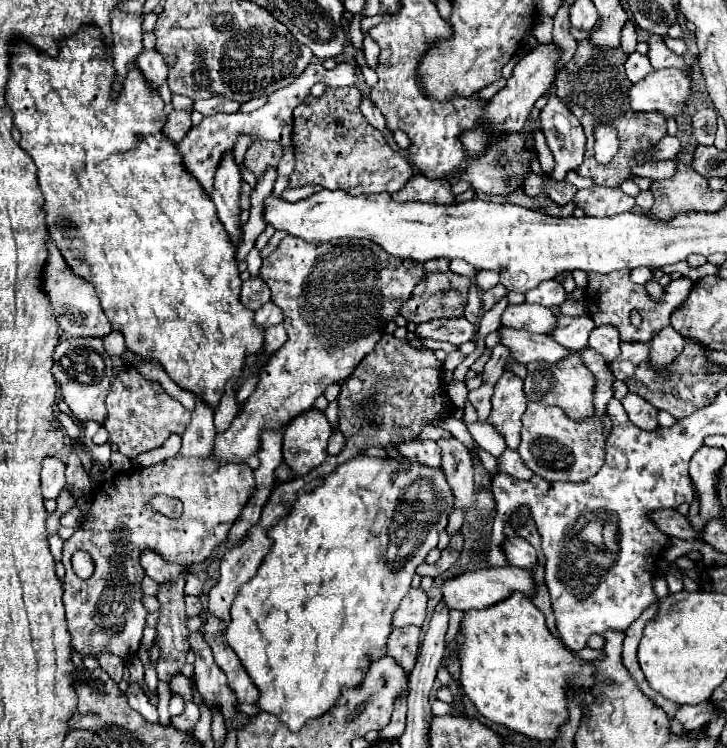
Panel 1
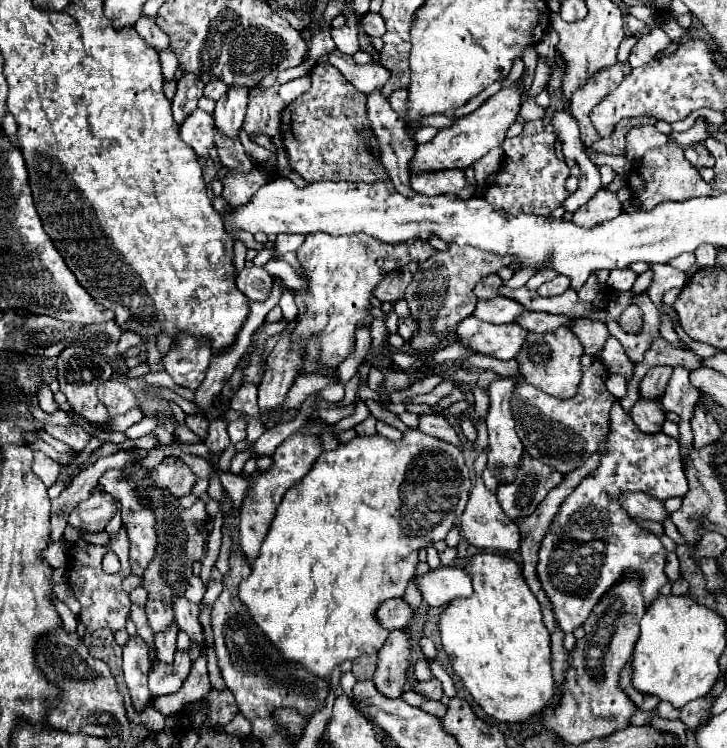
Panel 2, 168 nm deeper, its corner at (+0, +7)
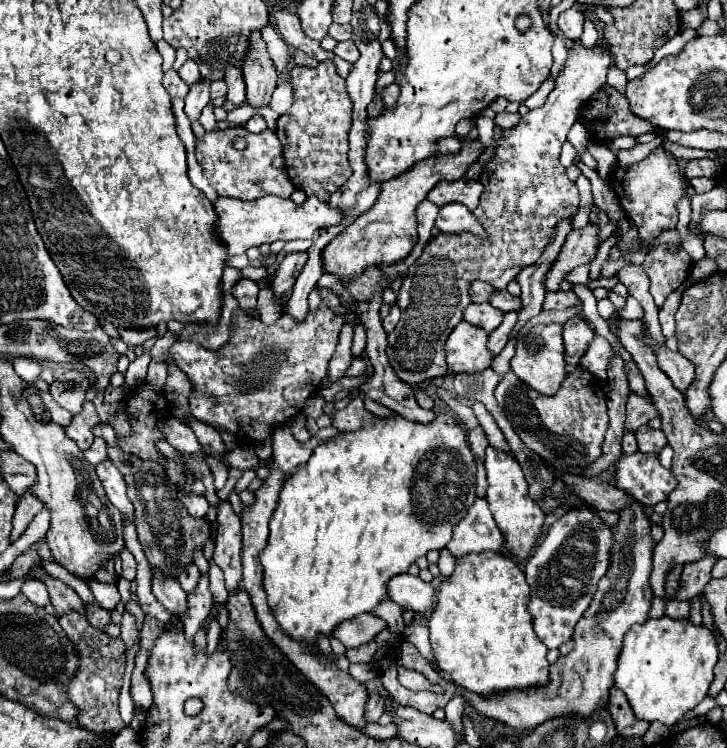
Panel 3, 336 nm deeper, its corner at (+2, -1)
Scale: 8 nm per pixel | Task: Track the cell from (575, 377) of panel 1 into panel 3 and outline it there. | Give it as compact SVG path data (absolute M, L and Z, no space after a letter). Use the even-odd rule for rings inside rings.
M559 323L549 325L535 325L525 335L517 339L515 357L511 359L511 371L523 379L529 387L537 389L545 395L555 395L565 379L565 349L563 349L563 327Z

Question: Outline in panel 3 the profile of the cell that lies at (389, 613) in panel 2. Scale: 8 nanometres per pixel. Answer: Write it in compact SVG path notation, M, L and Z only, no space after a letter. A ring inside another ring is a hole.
M361 613L353 621L343 621L337 629L333 629L333 637L339 639L345 647L359 647L369 643L383 629L387 629L387 623L383 619Z

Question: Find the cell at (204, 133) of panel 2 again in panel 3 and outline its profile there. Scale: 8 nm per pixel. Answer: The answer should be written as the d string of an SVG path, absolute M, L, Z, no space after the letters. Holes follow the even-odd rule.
M201 77L197 85L191 85L191 87L189 87L189 93L187 93L187 97L185 97L185 113L187 113L187 117L189 117L191 121L199 119L201 109L211 101L211 99L209 99L209 83L211 83L209 79Z

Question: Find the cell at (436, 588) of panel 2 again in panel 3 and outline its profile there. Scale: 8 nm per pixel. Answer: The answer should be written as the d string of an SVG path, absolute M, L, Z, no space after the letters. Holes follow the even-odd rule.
M409 573L397 575L389 581L389 599L403 609L411 609L415 613L427 613L435 605L435 589L431 583L425 583L421 577L413 577Z

